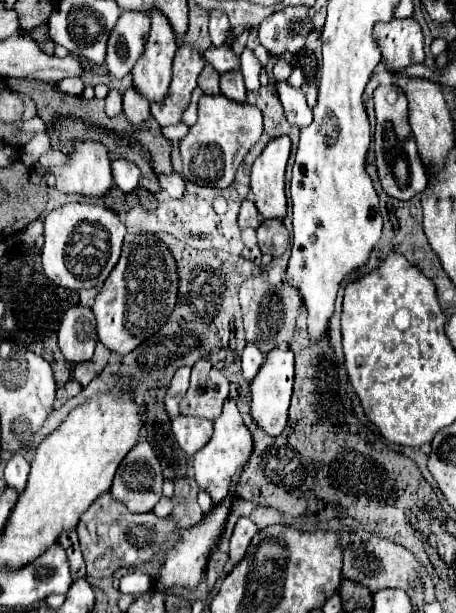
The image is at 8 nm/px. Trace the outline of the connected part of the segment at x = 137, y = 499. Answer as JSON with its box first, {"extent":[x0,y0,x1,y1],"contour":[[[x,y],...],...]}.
{"extent":[110,440,164,514],"contour":[[[142,440],[126,454],[122,464],[118,466],[110,492],[116,500],[124,502],[130,512],[142,514],[142,512],[150,512],[154,508],[154,504],[162,498],[162,482],[164,482],[164,476],[160,472],[160,462],[158,462],[154,450],[150,448],[150,444],[146,440]]]}

